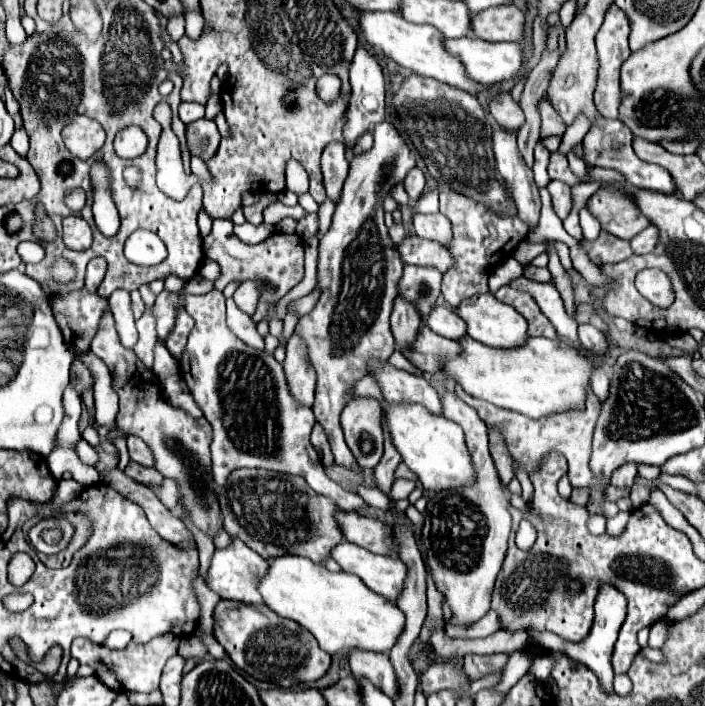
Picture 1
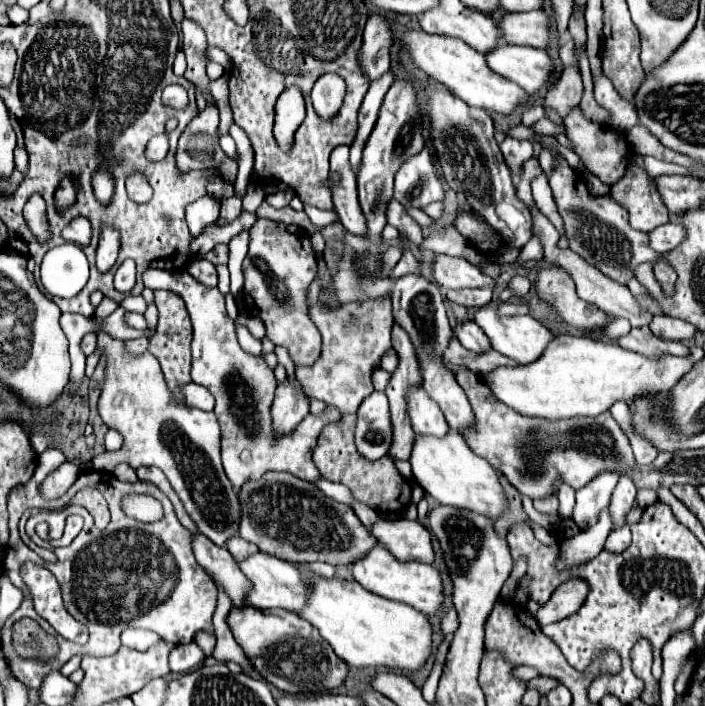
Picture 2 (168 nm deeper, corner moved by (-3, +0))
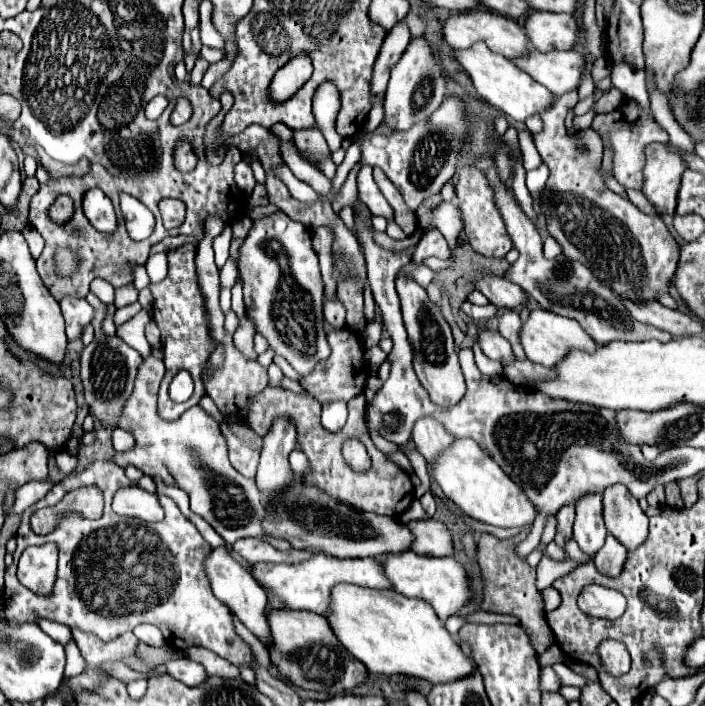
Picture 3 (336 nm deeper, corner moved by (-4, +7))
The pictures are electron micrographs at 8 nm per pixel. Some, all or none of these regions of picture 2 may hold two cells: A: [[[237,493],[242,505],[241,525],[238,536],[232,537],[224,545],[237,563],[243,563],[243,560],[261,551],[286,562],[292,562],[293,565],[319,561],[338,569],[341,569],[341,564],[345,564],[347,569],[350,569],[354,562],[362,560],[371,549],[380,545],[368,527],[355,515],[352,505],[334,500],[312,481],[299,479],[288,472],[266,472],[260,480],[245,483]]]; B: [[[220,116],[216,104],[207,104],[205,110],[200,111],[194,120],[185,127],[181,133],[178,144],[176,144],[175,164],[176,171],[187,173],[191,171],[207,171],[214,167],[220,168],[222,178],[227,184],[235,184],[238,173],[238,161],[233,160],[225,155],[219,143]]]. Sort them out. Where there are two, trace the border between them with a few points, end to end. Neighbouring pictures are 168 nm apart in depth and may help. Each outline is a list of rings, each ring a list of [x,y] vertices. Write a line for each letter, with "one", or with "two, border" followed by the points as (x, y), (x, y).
A: two, border (238, 534), (246, 541), (254, 543), (260, 550)
B: one

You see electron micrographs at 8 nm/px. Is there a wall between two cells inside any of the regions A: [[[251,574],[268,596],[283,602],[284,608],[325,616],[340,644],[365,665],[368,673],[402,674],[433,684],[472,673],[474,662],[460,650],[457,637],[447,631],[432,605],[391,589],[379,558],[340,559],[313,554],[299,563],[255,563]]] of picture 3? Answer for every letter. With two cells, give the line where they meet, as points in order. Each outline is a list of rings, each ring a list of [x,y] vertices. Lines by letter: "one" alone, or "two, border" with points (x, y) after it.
A: two, border (390, 588), (339, 582), (330, 590), (330, 605), (325, 615)

